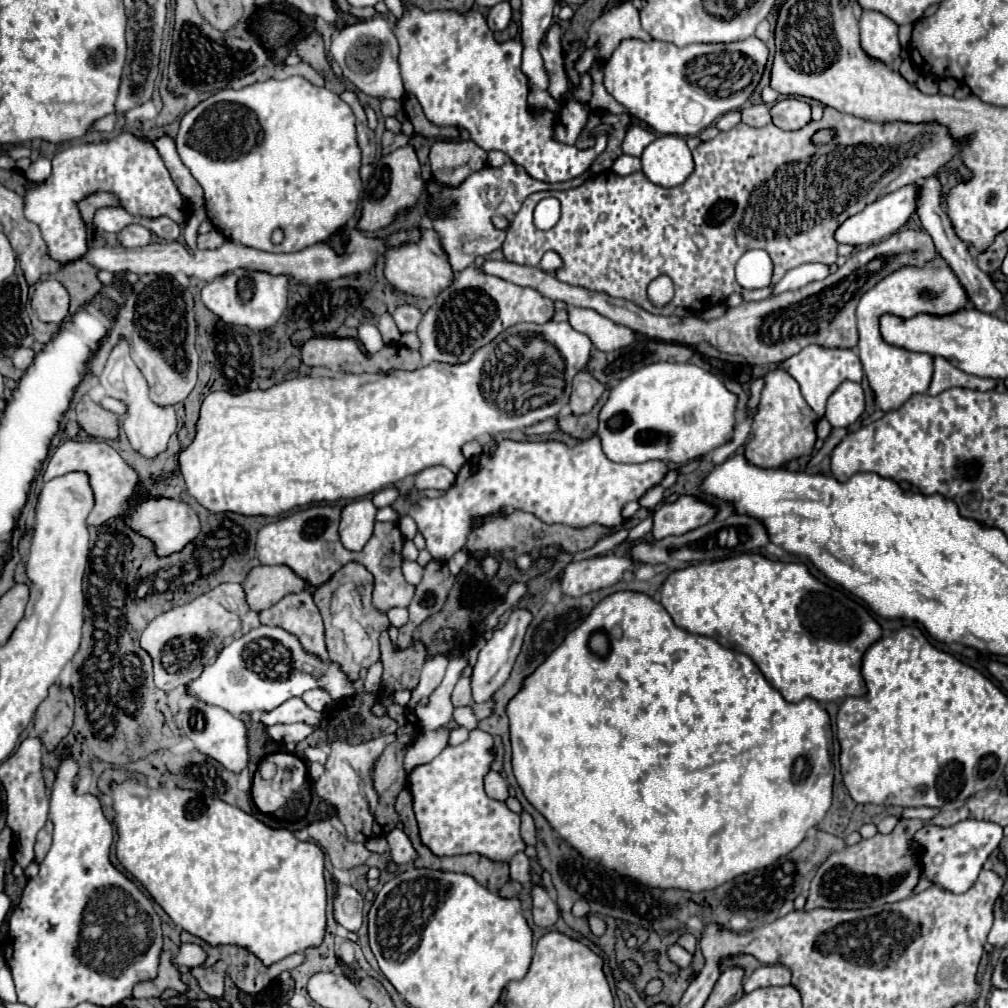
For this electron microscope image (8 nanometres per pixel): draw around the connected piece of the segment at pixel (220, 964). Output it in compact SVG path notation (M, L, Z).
M189 932L181 934L181 942L195 942L195 944L199 944L207 952L205 962L201 966L195 966L191 970L191 974L197 978L201 990L207 996L211 996L211 998L221 998L223 996L223 976L225 974L231 974L231 980L235 982L235 986L239 990L243 990L247 994L257 994L257 992L261 992L277 976L277 972L291 970L291 968L295 968L295 966L299 966L303 962L303 954L291 954L289 958L285 958L285 960L281 960L281 962L277 962L277 964L273 964L273 966L267 968L267 966L259 964L259 960L255 960L255 956L251 956L247 950L243 950L239 946L217 946L217 948L211 948L207 942L203 942L197 936L191 936Z

